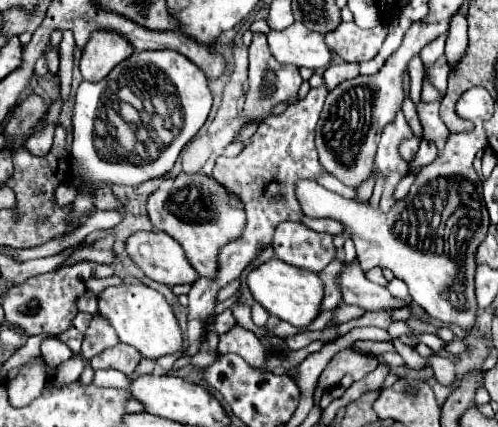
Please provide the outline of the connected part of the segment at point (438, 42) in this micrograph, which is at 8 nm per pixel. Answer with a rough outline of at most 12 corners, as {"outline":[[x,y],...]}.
{"outline":[[441,34],[421,50],[423,64],[443,54],[447,34]]}

